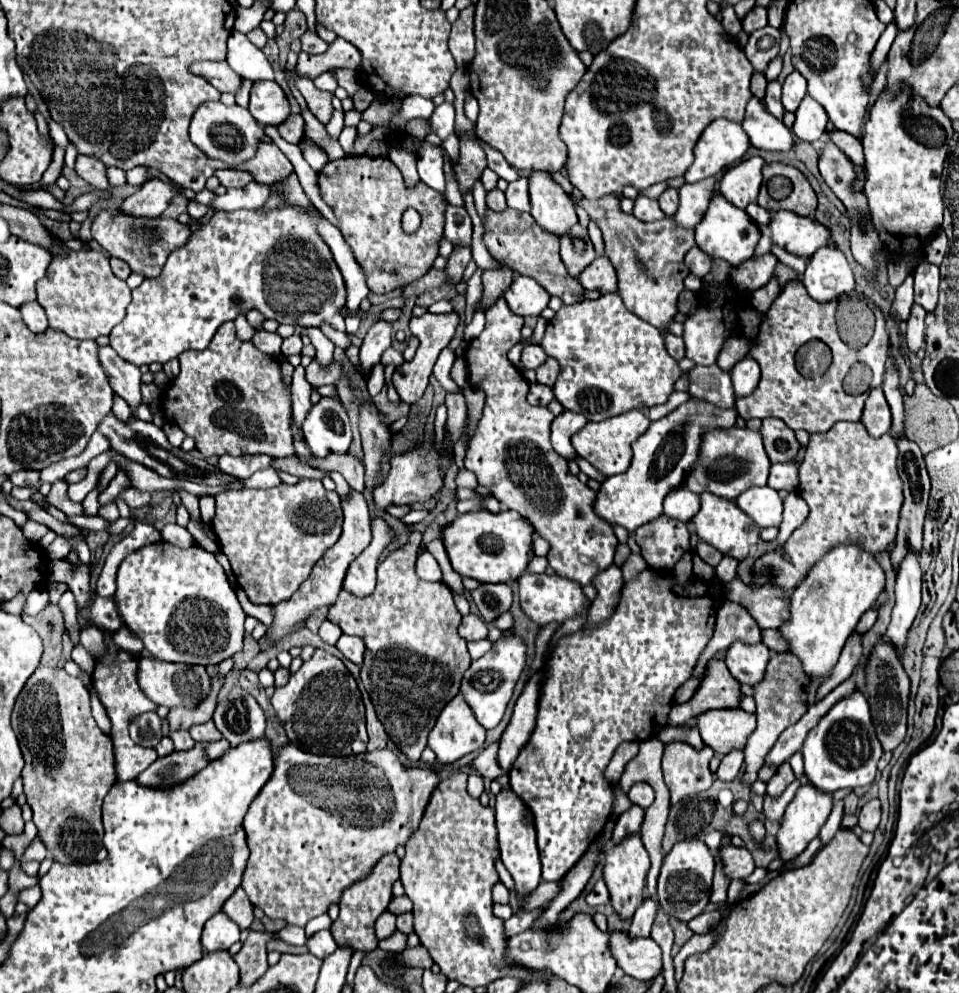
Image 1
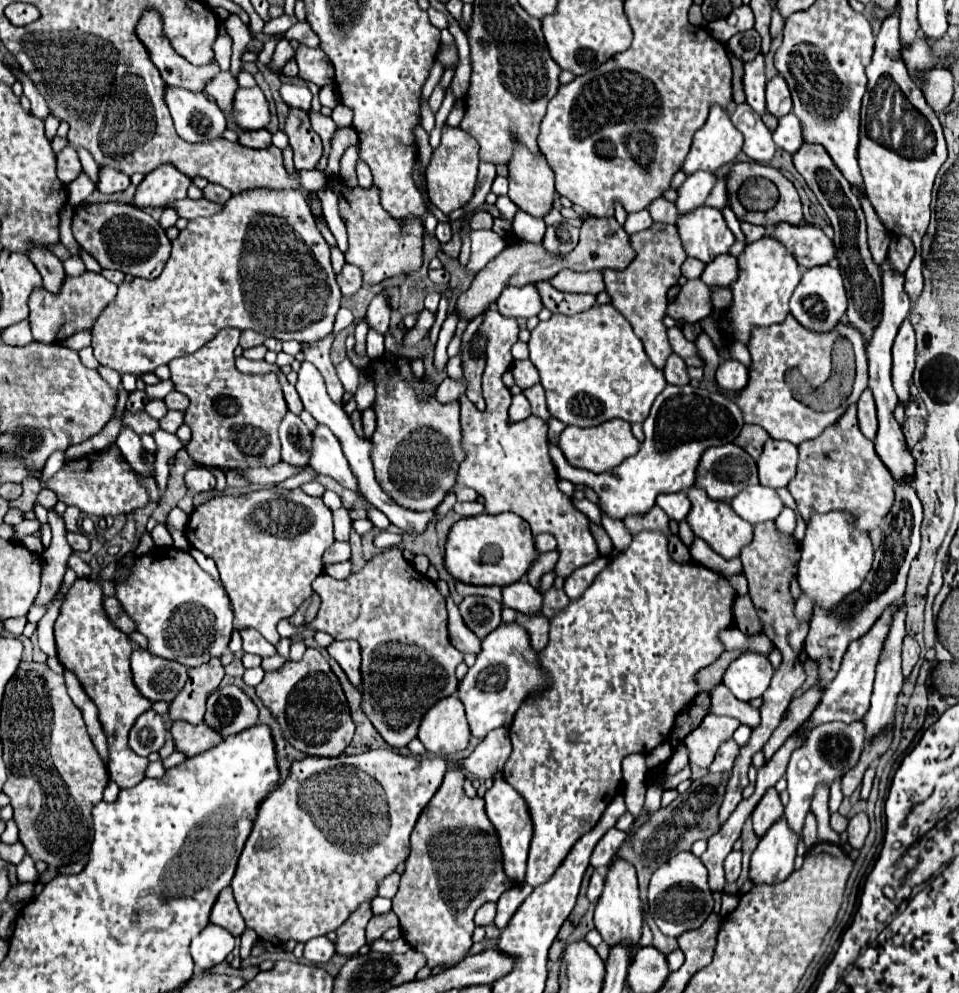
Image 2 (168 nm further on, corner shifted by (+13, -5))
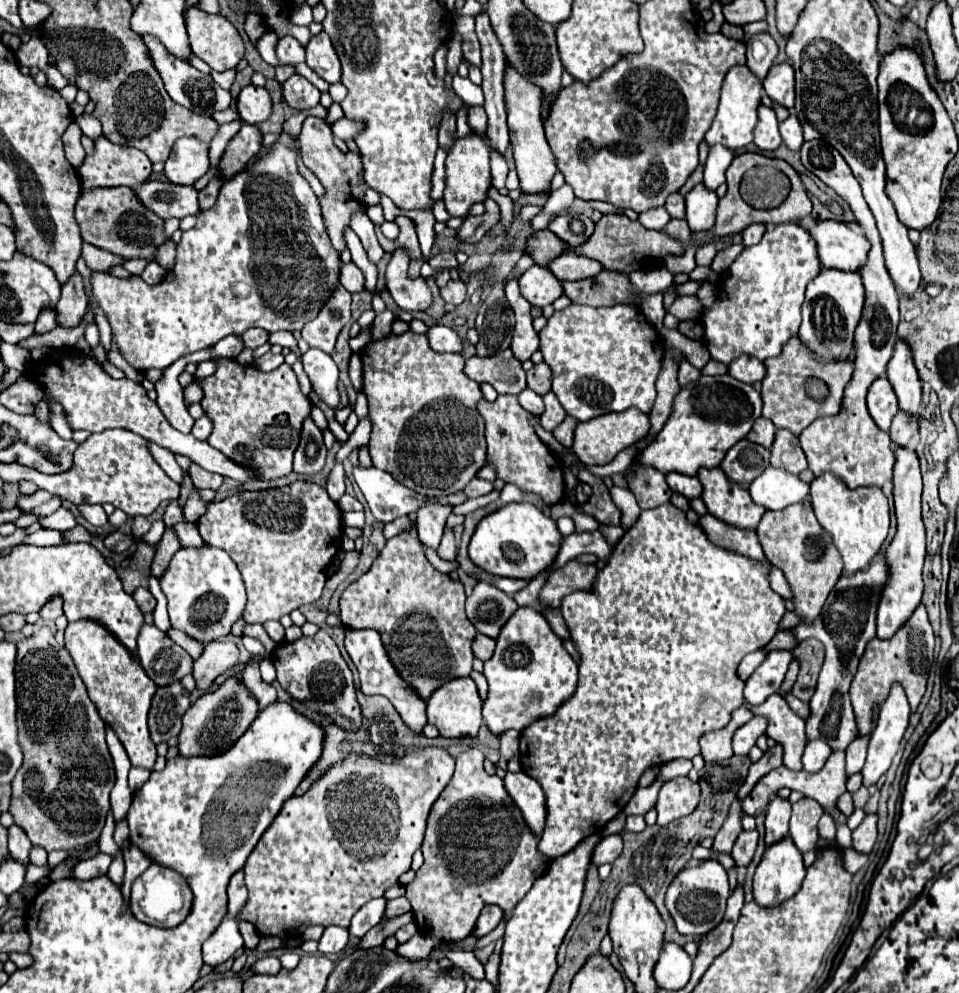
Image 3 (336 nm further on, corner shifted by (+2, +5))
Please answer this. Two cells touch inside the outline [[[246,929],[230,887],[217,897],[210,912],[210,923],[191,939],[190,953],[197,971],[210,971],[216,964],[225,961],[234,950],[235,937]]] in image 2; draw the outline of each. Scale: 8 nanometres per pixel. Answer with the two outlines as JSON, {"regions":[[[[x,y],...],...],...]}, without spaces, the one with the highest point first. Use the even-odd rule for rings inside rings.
{"regions":[[[[230,887],[225,888],[217,897],[210,912],[210,923],[226,928],[233,937],[241,936],[246,929],[245,919],[241,916]]],[[[207,924],[190,942],[190,953],[197,971],[210,971],[216,964],[225,961],[234,950],[235,937],[226,928]]]]}

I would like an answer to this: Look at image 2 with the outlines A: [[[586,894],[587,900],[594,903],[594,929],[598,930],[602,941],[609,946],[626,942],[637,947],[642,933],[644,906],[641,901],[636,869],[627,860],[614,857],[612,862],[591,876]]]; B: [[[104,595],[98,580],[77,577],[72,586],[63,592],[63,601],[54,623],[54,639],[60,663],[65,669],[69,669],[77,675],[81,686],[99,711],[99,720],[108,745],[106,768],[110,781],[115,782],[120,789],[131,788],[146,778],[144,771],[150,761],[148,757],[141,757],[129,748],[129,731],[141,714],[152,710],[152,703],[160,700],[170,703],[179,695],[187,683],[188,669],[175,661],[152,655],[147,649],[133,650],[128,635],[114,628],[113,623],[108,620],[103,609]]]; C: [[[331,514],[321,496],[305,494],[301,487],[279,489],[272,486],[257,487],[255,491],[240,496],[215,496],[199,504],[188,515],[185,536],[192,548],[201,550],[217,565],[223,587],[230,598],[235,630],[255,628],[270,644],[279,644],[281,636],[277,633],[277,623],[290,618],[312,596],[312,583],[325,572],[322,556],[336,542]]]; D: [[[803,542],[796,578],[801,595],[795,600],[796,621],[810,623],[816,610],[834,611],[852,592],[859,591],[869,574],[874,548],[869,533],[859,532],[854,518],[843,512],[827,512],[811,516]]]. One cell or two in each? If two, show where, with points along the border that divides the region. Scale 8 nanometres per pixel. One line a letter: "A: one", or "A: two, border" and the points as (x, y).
A: two, border (604, 874), (603, 887), (595, 903)
B: two, border (134, 650), (129, 659), (132, 682), (136, 689), (152, 702)
C: one
D: one

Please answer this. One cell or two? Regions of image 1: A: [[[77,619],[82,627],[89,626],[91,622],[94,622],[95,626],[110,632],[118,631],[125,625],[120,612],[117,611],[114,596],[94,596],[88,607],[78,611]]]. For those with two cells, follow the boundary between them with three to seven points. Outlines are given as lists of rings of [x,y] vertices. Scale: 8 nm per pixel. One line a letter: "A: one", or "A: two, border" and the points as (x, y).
A: one

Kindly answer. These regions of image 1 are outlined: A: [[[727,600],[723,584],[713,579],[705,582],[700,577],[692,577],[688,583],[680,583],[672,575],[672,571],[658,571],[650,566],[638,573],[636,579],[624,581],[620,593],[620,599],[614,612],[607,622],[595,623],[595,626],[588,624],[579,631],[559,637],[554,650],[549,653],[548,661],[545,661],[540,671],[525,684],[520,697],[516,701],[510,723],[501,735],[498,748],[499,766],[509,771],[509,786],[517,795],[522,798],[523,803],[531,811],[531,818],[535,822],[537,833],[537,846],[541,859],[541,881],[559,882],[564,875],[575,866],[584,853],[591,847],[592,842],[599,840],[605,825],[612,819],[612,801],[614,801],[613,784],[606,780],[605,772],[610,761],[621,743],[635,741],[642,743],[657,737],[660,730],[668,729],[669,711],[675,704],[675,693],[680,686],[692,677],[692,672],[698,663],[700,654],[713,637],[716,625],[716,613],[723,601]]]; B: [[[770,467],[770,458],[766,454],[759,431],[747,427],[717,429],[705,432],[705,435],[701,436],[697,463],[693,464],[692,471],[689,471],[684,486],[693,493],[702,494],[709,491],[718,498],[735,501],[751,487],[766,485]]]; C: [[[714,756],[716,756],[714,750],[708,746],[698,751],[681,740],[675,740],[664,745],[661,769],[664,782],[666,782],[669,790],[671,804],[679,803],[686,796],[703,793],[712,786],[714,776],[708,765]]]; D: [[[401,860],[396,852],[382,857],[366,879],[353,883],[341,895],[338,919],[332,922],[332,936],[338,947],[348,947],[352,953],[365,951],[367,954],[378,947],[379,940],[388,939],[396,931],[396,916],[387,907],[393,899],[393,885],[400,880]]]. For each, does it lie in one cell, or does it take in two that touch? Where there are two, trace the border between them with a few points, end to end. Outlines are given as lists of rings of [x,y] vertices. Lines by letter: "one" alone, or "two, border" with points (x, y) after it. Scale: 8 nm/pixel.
A: two, border (540, 670), (540, 687), (537, 697), (535, 723), (531, 734), (519, 750), (509, 770)
B: one
C: one
D: two, border (386, 909), (374, 924), (375, 935), (379, 939)

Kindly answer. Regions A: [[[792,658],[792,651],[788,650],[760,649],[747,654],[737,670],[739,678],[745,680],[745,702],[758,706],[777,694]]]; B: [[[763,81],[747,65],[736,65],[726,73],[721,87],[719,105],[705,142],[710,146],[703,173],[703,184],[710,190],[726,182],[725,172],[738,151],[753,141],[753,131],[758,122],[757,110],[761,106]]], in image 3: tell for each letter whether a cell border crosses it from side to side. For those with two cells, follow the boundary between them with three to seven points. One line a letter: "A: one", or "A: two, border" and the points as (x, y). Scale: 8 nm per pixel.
A: two, border (769, 651), (758, 666), (747, 680)
B: two, border (710, 147), (715, 143), (721, 143), (736, 152)

